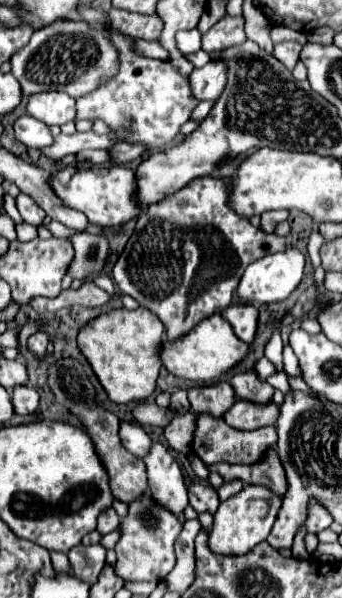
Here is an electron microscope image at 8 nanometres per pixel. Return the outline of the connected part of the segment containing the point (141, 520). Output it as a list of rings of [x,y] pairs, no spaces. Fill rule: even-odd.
[[[143,493],[127,505],[127,515],[121,519],[119,531],[121,537],[115,545],[117,563],[115,573],[125,581],[163,581],[165,575],[175,567],[175,539],[181,533],[181,523],[163,505],[151,499],[149,493]]]

